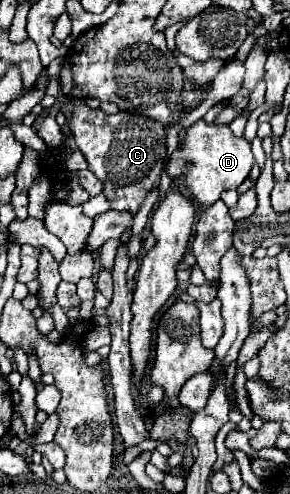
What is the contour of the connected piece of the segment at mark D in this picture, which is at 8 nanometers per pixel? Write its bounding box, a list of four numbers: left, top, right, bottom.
[167,119,253,205]

